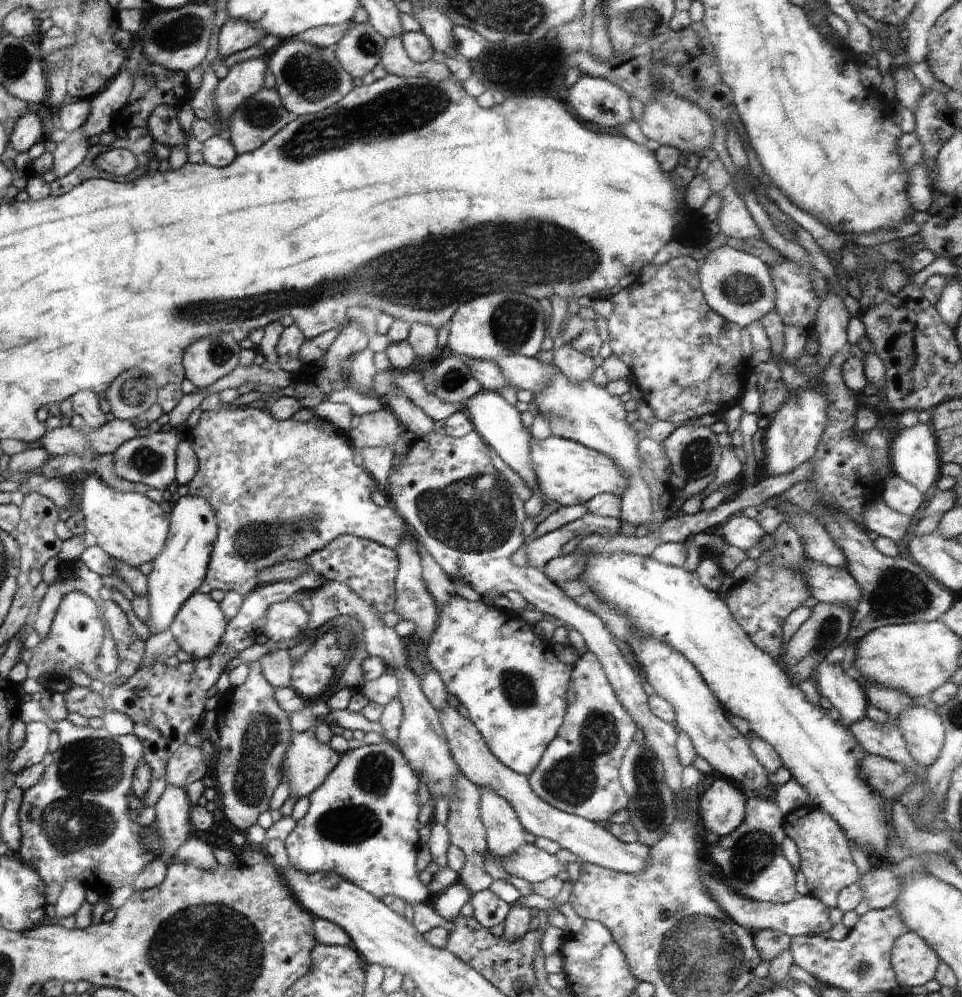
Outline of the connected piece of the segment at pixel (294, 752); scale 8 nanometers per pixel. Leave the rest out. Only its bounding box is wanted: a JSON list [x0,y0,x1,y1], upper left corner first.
[284,728,340,798]

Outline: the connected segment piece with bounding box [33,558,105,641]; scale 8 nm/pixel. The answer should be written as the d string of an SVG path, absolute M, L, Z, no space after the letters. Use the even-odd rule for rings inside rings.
M78 558L76 560L61 560L59 566L60 575L54 582L48 585L46 593L42 597L37 617L33 622L33 628L42 641L46 641L56 620L57 610L62 600L68 594L77 591L87 594L99 608L103 608L105 601L100 598L100 590L104 586L104 580L96 576Z

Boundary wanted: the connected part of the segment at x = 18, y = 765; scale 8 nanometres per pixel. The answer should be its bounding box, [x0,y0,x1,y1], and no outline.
[7,721,52,775]

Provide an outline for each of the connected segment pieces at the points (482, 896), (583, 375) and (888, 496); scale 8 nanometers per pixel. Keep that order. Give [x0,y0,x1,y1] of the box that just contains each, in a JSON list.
[[469,888,511,928],[553,343,595,383],[880,473,927,517]]

